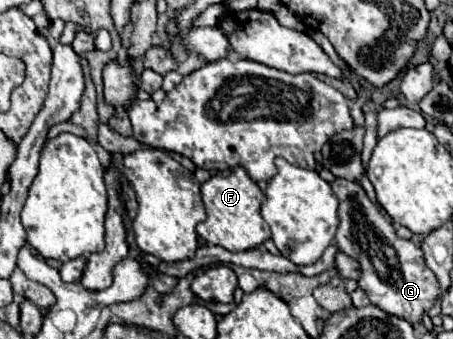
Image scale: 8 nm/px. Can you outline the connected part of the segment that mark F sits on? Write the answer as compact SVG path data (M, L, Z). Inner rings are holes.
M240 165L212 175L206 183L202 183L200 191L206 207L206 219L196 225L196 233L206 243L220 245L228 251L246 251L270 239L270 227L260 215L260 205L266 197Z

